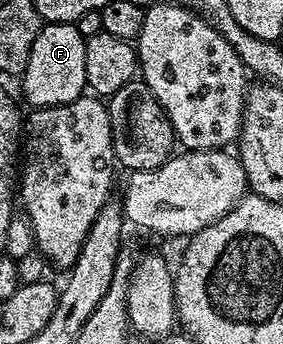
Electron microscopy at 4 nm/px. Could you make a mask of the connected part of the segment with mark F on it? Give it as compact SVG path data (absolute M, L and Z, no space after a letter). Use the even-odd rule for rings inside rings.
M47 23L33 39L33 51L29 51L29 63L21 75L23 93L28 106L36 109L73 103L84 96L87 89L85 75L85 47L87 38L77 31L74 23Z

